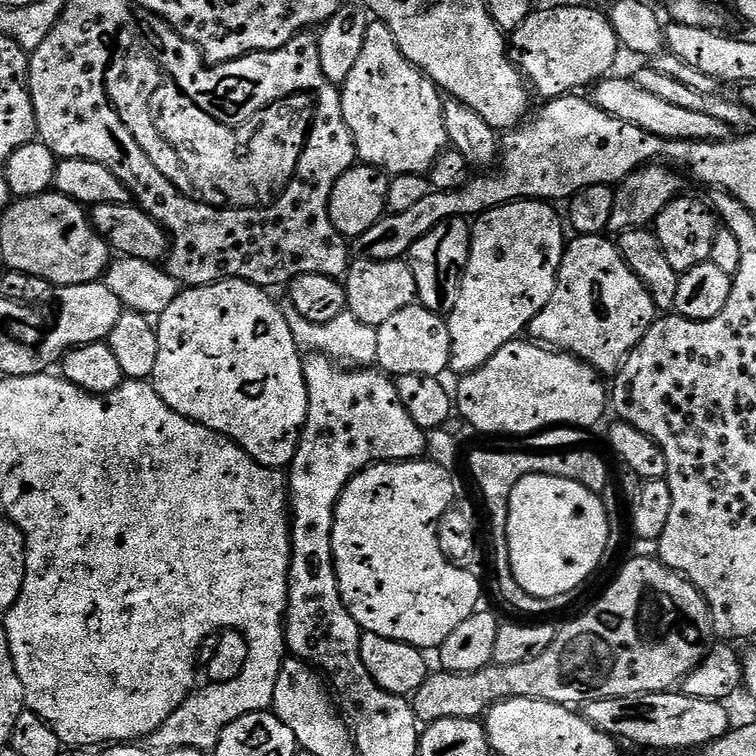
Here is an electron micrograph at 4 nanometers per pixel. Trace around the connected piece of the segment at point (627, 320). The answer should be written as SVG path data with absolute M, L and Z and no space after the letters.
M601 234L576 236L567 241L554 294L550 294L550 302L546 302L542 311L529 322L526 332L533 341L576 356L601 374L615 374L648 332L652 321L657 319L658 309L644 283L632 273L630 266L622 258L619 247L607 239L607 235Z

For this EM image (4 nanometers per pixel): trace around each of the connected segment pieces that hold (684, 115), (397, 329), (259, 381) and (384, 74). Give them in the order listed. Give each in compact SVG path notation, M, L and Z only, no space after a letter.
M605 78L591 89L590 99L597 104L606 114L618 118L622 122L630 122L630 126L638 126L638 130L646 130L663 140L685 140L686 142L718 142L729 139L733 135L732 128L724 120L719 120L719 115L703 112L702 110L686 110L682 106L674 106L674 102L666 102L666 98L658 98L658 94L650 94L650 90L642 90L635 79L612 80Z
M417 302L406 306L406 310L398 310L398 314L393 314L387 322L382 322L382 326L376 329L378 334L378 354L376 364L379 371L395 378L406 374L422 374L423 376L443 377L449 371L448 363L452 355L450 354L450 330L447 319L430 310L426 310L424 305Z
M220 280L217 284L202 284L199 286L185 287L166 310L159 313L155 321L156 337L158 338L158 362L154 366L154 374L150 377L150 383L155 388L156 393L178 414L182 414L187 420L198 422L210 430L214 430L223 436L229 436L235 444L254 462L258 462L267 468L287 469L292 463L294 454L300 445L300 435L306 422L308 413L308 391L306 390L306 378L304 377L304 361L302 351L296 345L296 336L292 333L293 325L284 317L284 309L278 303L271 300L269 293L265 289L259 288L257 284L251 284L245 280Z
M373 19L369 23L366 42L362 42L362 54L358 54L358 62L354 62L350 78L346 78L340 88L340 101L346 126L350 126L350 134L356 143L356 155L367 167L378 168L392 176L415 172L428 174L436 159L449 147L440 89L423 70L416 68L404 57L390 26L381 20Z

